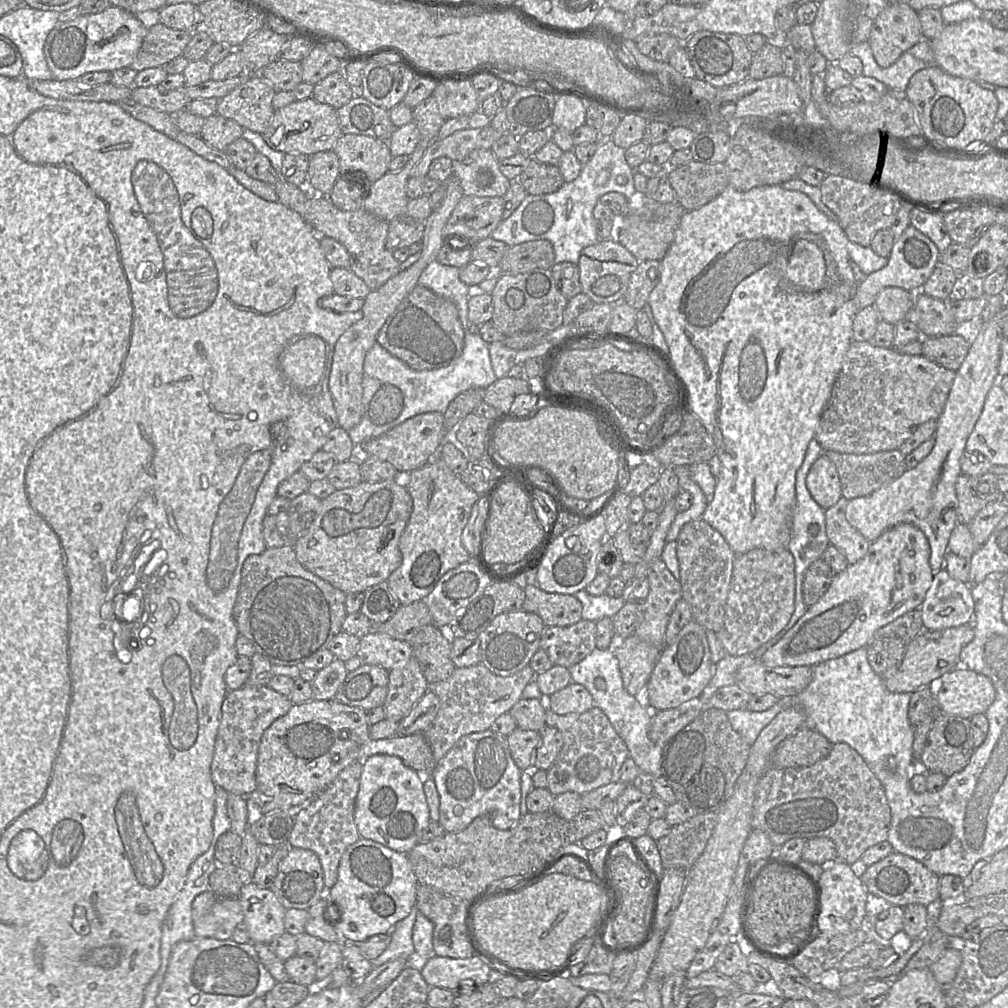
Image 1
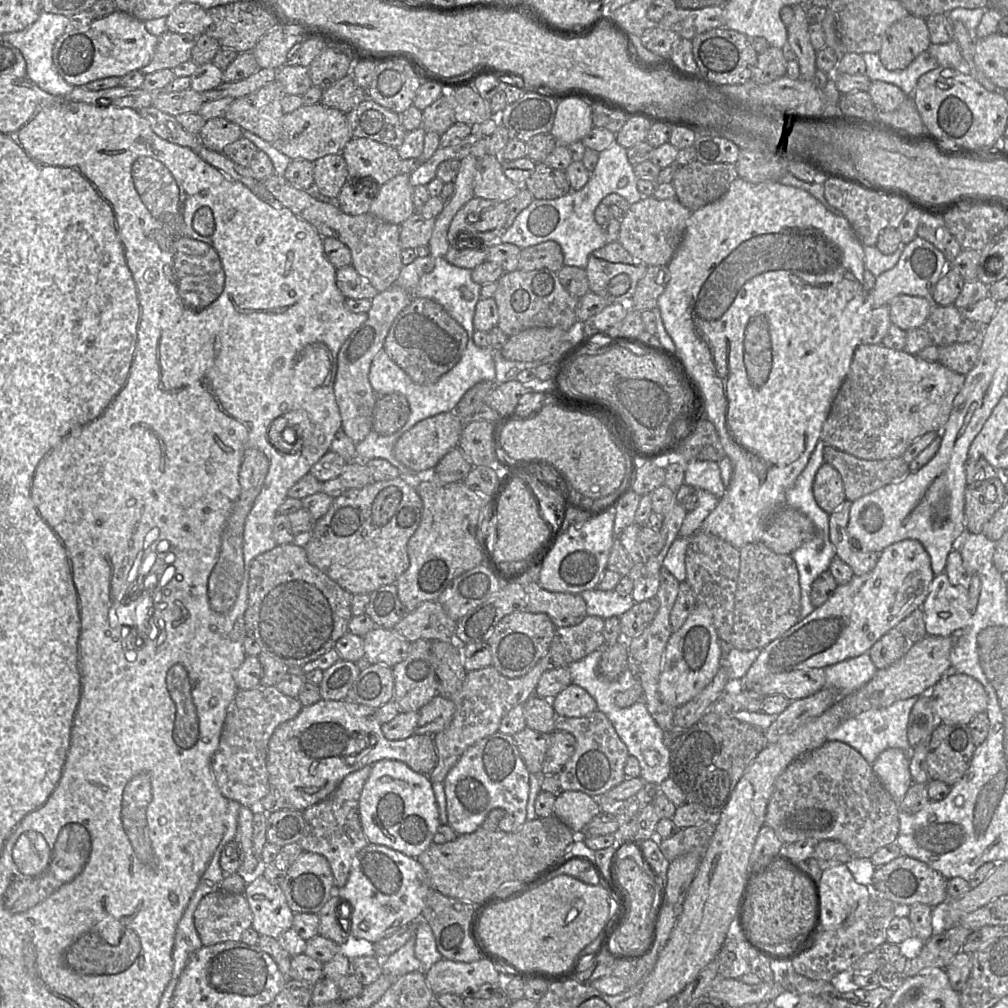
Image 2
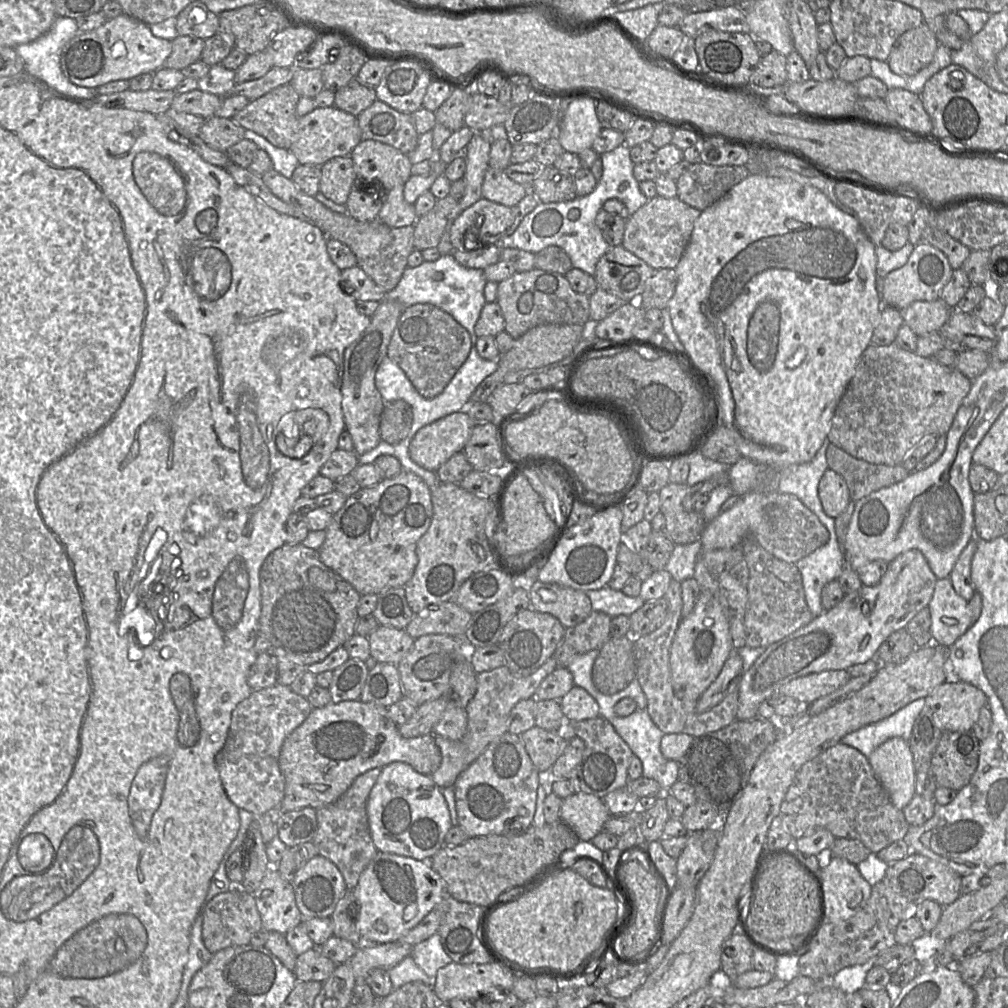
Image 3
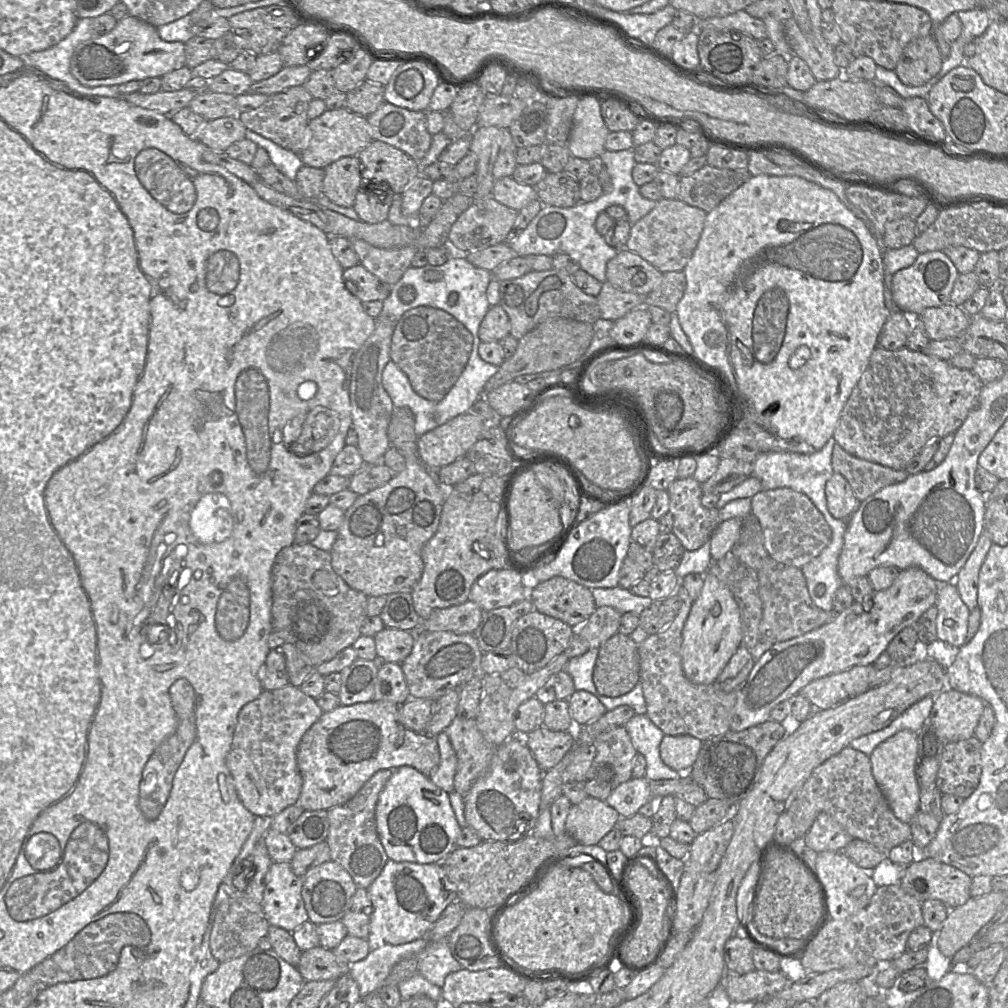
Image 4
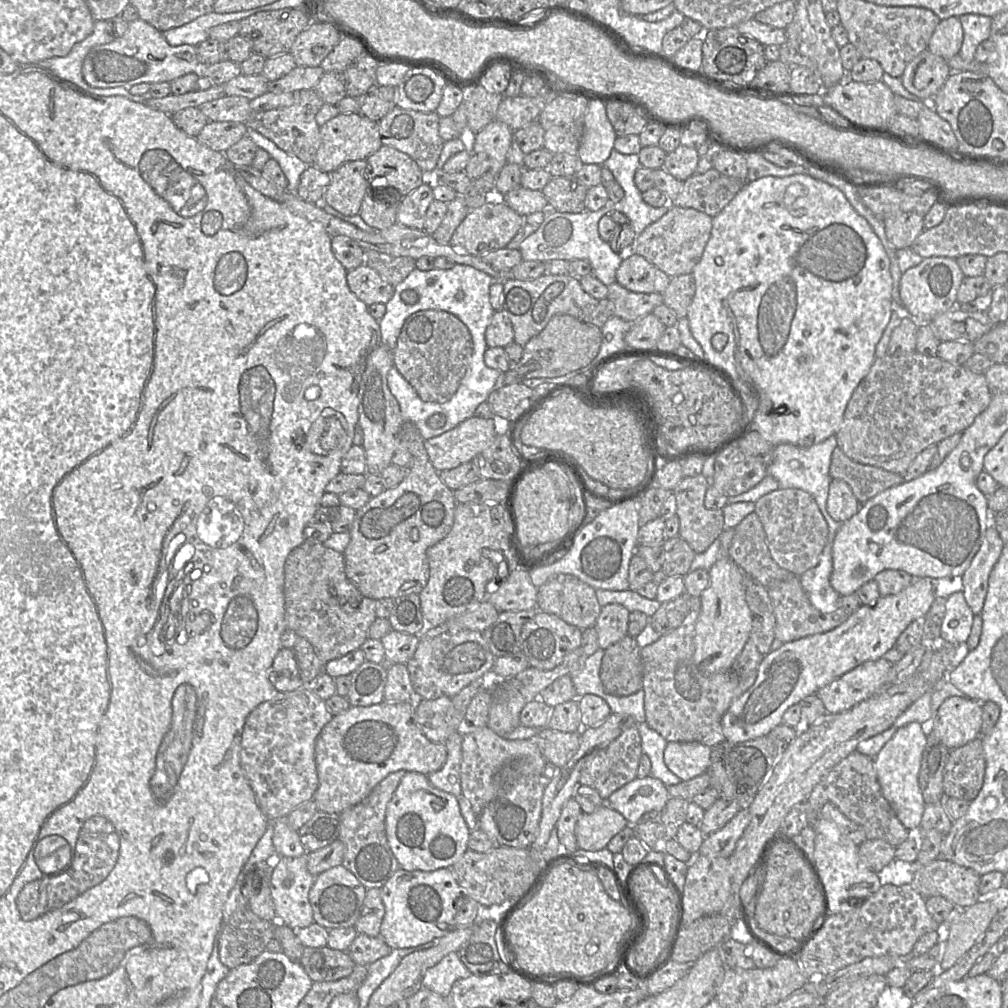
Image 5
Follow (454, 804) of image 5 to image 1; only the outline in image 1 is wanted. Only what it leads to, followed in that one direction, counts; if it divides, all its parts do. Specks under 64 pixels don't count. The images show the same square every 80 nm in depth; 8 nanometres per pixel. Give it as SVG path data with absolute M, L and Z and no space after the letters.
M385 754L369 757L363 764L355 805L355 822L361 838L402 854L409 853L431 821L423 784L422 775L406 766L399 757Z

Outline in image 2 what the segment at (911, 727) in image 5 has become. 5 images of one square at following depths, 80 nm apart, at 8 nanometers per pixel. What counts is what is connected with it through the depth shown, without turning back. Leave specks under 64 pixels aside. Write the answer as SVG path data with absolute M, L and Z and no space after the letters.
M899 748L884 750L871 765L885 790L898 804L913 783L909 765L908 753Z

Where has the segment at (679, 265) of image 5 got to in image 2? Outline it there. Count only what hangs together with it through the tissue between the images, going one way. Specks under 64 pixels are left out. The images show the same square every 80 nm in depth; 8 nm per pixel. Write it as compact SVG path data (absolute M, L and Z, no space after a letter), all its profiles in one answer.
M654 196L644 197L629 206L620 221L619 243L633 256L647 266L667 265L679 247L686 223L691 211L678 199L657 199Z

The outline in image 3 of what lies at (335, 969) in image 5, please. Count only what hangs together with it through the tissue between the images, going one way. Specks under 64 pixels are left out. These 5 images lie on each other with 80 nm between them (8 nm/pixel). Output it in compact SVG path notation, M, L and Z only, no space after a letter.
M312 948L296 958L294 969L297 981L325 981L336 968L336 964L323 956L320 951Z

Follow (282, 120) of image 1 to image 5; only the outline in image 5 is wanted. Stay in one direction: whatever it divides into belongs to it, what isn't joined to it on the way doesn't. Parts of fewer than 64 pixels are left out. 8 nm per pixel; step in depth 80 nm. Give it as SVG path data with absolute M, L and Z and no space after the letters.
M339 113L320 126L320 136L321 143L312 165L327 173L332 173L348 161L367 159L383 145L378 122L360 113Z

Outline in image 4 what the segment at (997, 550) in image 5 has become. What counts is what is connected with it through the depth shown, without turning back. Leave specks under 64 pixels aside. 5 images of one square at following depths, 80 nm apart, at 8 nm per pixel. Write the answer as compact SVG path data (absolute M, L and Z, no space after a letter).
M983 532L978 543L960 572L949 581L956 586L961 599L970 609L978 606L978 579L980 568L993 542L987 532Z

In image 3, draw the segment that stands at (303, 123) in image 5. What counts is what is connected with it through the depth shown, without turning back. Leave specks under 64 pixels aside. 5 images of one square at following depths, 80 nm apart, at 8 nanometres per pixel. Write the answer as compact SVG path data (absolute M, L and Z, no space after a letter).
M290 84L279 86L260 98L251 100L242 110L231 119L246 130L262 136L272 145L289 149L293 142L293 136L298 128L298 116L296 106L300 95Z

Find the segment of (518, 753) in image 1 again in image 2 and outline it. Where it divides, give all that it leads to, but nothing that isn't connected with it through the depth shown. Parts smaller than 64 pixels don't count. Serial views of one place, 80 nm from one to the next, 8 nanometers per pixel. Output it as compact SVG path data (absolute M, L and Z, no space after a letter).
M526 727L512 737L527 770L532 774L541 774L545 754L550 745L550 734Z

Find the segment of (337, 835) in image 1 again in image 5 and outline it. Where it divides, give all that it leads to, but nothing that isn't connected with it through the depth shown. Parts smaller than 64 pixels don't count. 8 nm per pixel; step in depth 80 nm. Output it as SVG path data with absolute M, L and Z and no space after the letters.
M397 771L380 781L360 803L340 815L338 840L345 846L342 866L347 868L367 889L381 888L401 868L386 837L386 808L406 771Z

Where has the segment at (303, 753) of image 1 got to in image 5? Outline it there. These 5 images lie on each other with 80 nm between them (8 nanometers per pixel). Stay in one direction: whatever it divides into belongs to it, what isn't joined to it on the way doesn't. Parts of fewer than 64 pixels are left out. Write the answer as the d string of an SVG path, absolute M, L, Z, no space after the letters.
M421 698L404 703L382 703L350 707L334 715L317 737L315 744L315 762L318 775L318 788L312 796L318 811L340 814L344 810L364 800L386 776L397 771L418 772L428 775L441 769L447 759L444 744L429 740L413 720L415 706Z

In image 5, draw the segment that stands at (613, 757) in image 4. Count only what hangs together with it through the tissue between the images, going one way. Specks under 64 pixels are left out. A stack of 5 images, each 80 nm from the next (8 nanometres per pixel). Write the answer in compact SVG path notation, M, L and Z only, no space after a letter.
M632 726L626 729L604 750L606 759L593 788L606 800L614 791L637 778L639 760L643 754L637 728Z

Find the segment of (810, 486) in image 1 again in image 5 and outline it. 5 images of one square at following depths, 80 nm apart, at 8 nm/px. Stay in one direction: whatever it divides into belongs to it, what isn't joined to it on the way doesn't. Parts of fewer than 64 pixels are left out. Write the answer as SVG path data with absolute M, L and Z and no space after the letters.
M832 479L829 487L827 510L837 522L844 523L857 513L861 503L851 487L841 479Z

